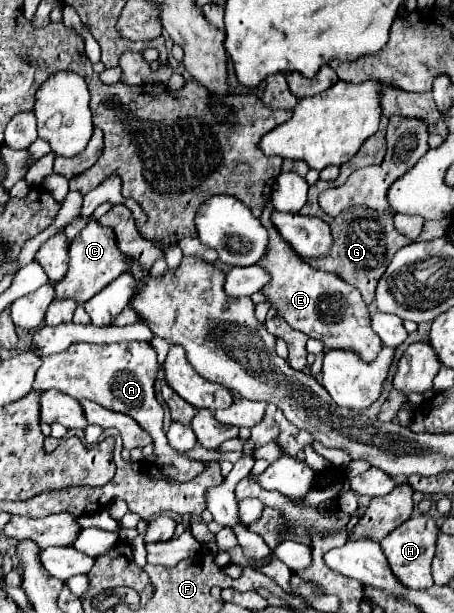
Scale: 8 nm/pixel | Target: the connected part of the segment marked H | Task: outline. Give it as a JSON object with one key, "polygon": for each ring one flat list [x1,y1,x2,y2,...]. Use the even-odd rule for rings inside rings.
{"polygon":[[419,515,407,519,403,525,393,529,385,539,381,539,381,549,389,561,389,567,403,585,411,589,425,589,433,585,431,559,435,555,435,535,437,525,431,519,431,515]]}

